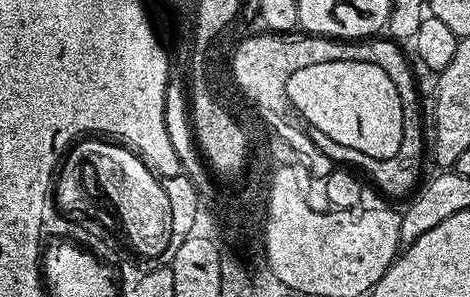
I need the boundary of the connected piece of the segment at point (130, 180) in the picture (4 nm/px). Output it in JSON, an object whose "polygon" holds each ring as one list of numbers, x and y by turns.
{"polygon":[[79,140,65,154,61,165,63,165,65,169,72,169,72,165,76,165,76,161,92,161,92,165,96,165,96,173,100,173,100,181,104,181,104,189,108,189,108,193,112,193,113,204,115,210,118,211,118,215,122,218,123,234,125,238,128,237,129,241,127,242,129,246,142,257,158,259,161,254,164,255,167,252,170,243,171,206,167,200,164,184,155,175,155,172,127,146,112,141,109,141,110,143,104,141,107,140]]}

